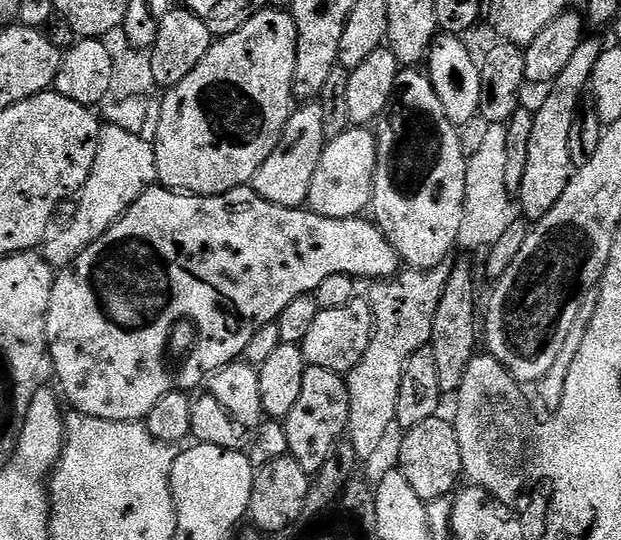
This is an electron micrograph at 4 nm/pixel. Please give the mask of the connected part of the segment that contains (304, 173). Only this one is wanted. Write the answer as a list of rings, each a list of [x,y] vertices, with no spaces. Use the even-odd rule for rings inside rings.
[[[304,103],[293,108],[284,134],[278,139],[270,159],[258,167],[250,187],[270,203],[291,209],[301,208],[310,195],[310,179],[314,179],[314,171],[318,171],[325,144],[324,112],[319,103]]]

